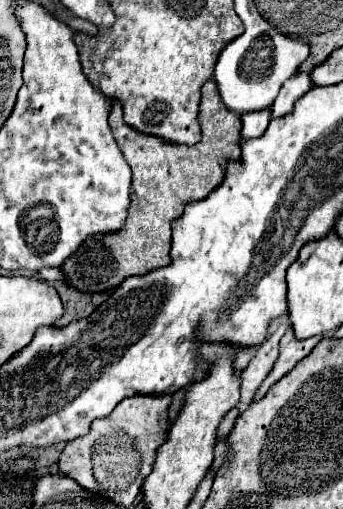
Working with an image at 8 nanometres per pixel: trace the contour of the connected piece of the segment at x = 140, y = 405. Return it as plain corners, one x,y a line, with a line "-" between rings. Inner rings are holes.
137,394
137,396
131,396
131,398
125,398
123,402
117,404
117,408
107,416
107,432
127,432
133,440
135,440
135,446
139,448
139,454
143,456
143,468
139,468
139,478
147,478
153,468
153,462
155,462
155,454
157,454
157,448
161,444
167,442
167,434
169,434
169,404
171,404
171,396
169,394
161,394
161,396
143,396
143,394

